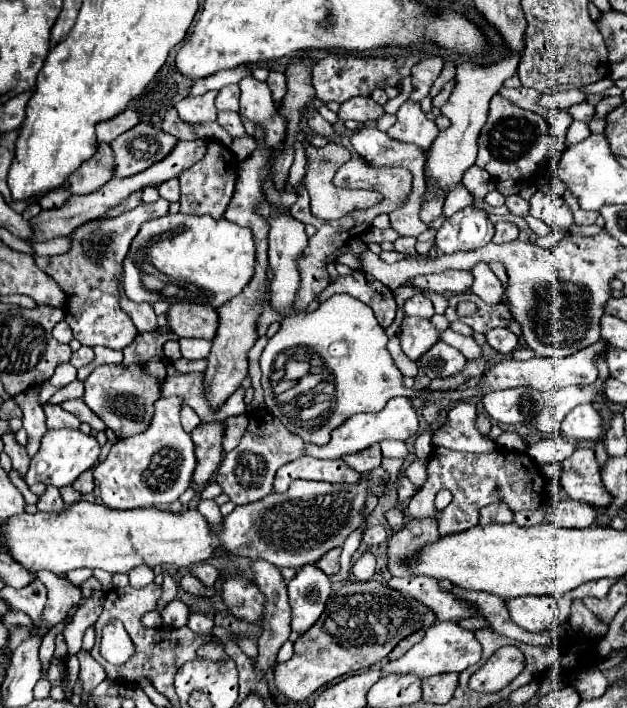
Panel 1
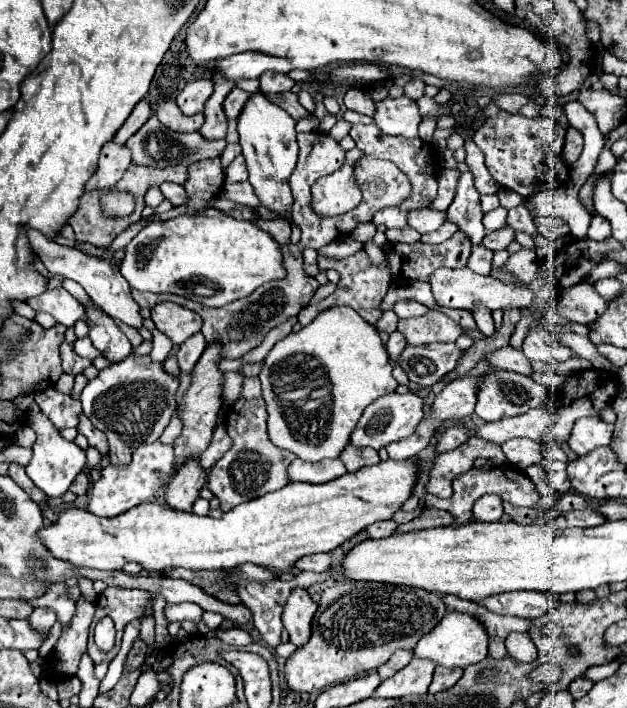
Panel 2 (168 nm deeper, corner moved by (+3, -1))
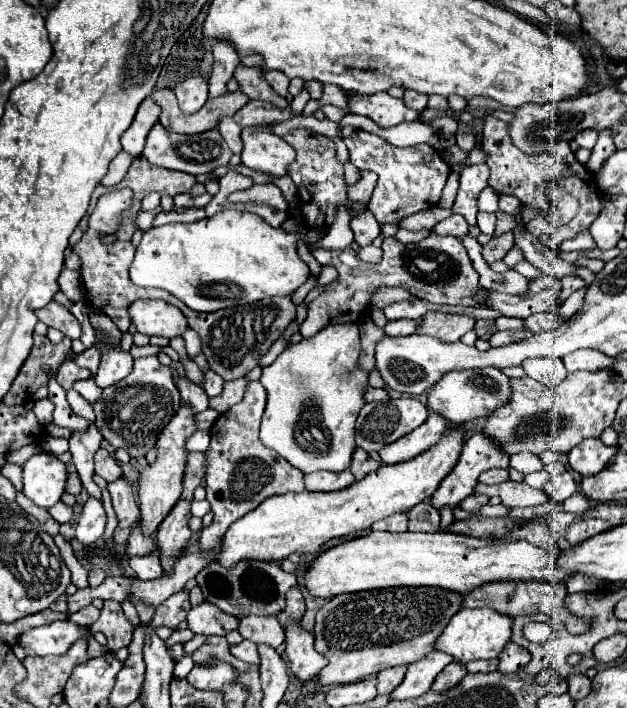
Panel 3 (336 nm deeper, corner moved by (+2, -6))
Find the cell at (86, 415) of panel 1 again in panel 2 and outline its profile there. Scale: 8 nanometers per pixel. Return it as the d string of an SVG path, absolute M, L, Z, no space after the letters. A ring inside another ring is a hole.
M80 416L78 432L88 438L88 444L90 444L92 448L96 448L102 456L108 456L108 440L106 440L106 434L100 432L100 430L96 430L86 416Z

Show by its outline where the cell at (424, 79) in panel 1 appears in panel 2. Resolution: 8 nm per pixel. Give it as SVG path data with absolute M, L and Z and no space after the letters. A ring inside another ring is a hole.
M410 80L408 84L406 84L406 88L404 88L404 94L406 96L410 96L412 100L418 100L418 98L422 98L424 96L424 82L422 80Z

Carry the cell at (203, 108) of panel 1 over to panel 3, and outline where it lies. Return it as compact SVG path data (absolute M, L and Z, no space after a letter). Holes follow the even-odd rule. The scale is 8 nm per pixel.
M191 77L177 85L175 95L179 99L179 109L183 113L195 113L199 111L207 101L207 79L203 77Z

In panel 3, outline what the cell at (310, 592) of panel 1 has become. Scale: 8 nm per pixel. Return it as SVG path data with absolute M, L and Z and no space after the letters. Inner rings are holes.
M289 619L285 627L285 657L289 669L303 681L311 681L325 665L327 659L313 647L313 633L307 631L299 619Z

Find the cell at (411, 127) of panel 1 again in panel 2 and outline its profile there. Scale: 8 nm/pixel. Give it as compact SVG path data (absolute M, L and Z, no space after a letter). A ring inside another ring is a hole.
M408 96L384 98L376 102L376 110L372 118L374 118L374 124L384 134L418 138L418 126L422 122L422 116L418 112L416 102Z

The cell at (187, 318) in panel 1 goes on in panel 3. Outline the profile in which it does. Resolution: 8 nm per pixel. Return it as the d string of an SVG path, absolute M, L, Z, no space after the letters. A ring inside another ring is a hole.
M135 301L129 309L131 321L137 325L137 331L145 335L159 335L159 337L181 337L187 331L185 315L165 301Z

